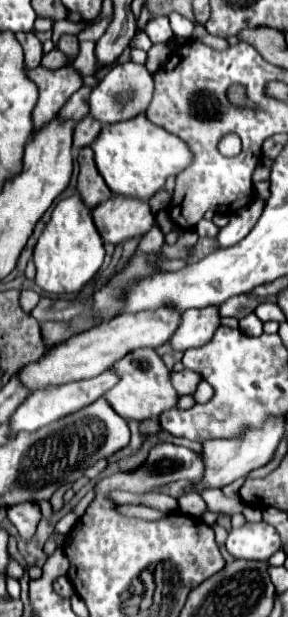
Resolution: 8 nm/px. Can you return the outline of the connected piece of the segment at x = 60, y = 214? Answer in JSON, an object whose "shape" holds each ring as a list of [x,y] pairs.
{"shape":[[[78,193],[60,199],[34,247],[34,265],[36,265],[34,281],[38,283],[38,287],[58,295],[78,293],[96,275],[102,261],[104,261],[104,241],[92,221],[90,209],[84,205]]]}

